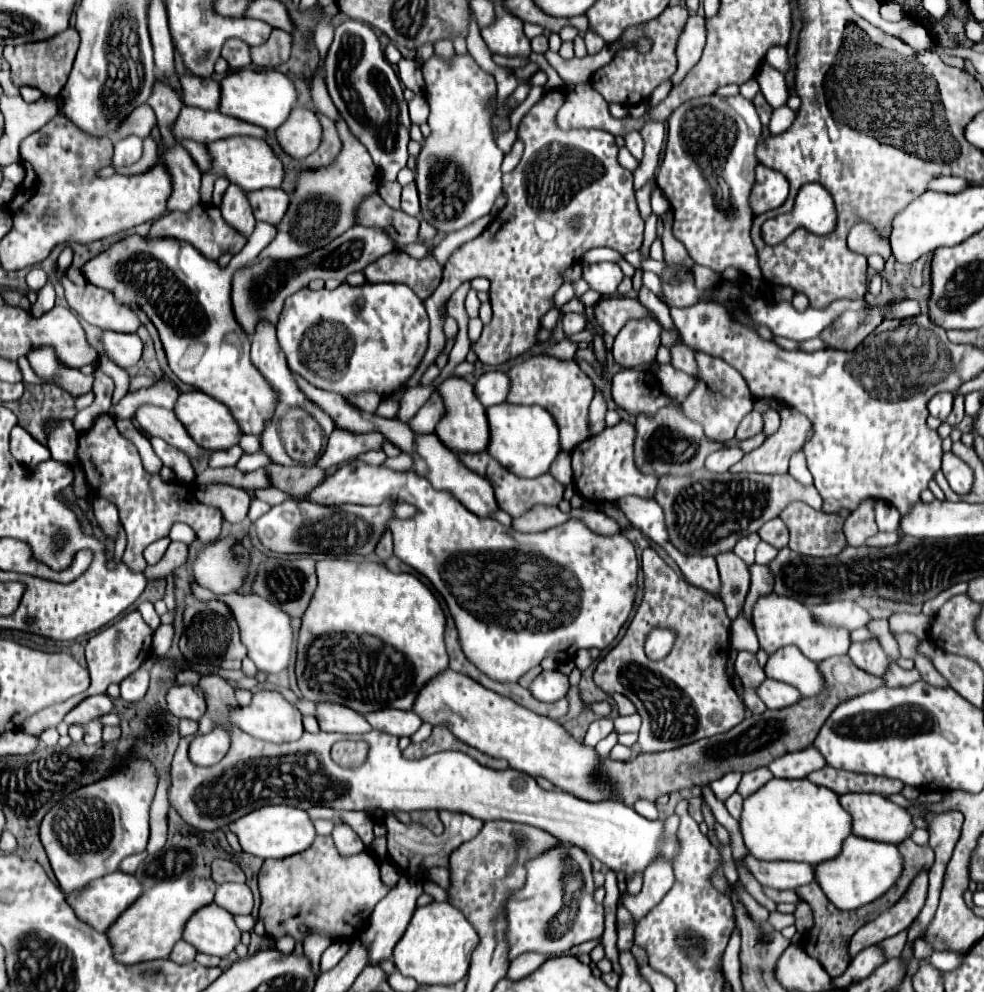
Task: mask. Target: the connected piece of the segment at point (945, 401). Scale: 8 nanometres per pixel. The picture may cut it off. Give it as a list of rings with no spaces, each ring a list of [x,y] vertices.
[[[945,391],[945,393],[937,393],[931,401],[929,401],[929,413],[933,417],[939,417],[941,421],[947,419],[947,415],[951,413],[951,407],[953,407],[953,393]]]

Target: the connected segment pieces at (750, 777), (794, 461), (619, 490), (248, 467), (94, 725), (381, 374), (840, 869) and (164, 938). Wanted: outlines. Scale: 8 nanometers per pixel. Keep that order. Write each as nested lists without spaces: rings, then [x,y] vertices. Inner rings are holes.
[[[765,767],[765,769],[755,769],[755,771],[749,771],[749,773],[743,773],[743,779],[741,779],[741,783],[739,783],[739,789],[737,789],[737,793],[745,799],[745,797],[749,797],[751,793],[755,793],[757,789],[761,789],[767,781],[771,781],[771,773],[769,773],[769,769]]]
[[[795,453],[793,457],[791,457],[791,465],[789,465],[789,473],[791,473],[791,477],[795,477],[799,483],[803,483],[803,485],[811,485],[813,481],[811,481],[811,473],[809,473],[809,469],[807,469],[807,465],[805,465],[805,455],[803,453]]]
[[[621,421],[615,427],[605,427],[599,435],[593,435],[587,441],[579,443],[571,451],[573,483],[577,487],[577,493],[591,503],[617,501],[627,495],[653,497],[659,477],[639,473],[639,469],[635,469],[633,451],[635,451],[635,425],[631,425],[629,421]]]
[[[257,451],[257,453],[245,453],[243,455],[243,471],[253,471],[253,469],[259,469],[259,467],[267,467],[271,461],[267,461],[265,453]]]
[[[99,719],[87,723],[87,727],[85,727],[85,743],[87,743],[87,745],[99,743],[99,741],[101,741],[101,731],[103,731],[103,725],[101,725]]]
[[[341,283],[333,291],[301,289],[285,301],[277,323],[277,339],[287,357],[289,369],[301,375],[313,387],[339,395],[377,391],[381,397],[385,397],[401,389],[427,349],[427,333],[429,319],[423,301],[407,285],[399,283],[363,283],[359,287]]]
[[[849,835],[843,843],[843,851],[839,853],[839,857],[815,867],[815,881],[821,885],[823,893],[829,897],[831,903],[835,903],[843,911],[851,911],[883,897],[891,887],[895,887],[895,881],[899,881],[901,873],[903,855],[899,853],[897,845]]]
[[[179,877],[163,881],[147,891],[111,925],[107,931],[113,947],[115,959],[123,965],[133,965],[141,961],[167,959],[171,949],[183,937],[183,925],[197,913],[201,907],[213,903],[217,883],[205,877]]]

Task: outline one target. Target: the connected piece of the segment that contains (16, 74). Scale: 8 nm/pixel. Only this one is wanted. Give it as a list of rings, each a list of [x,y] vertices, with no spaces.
[[[69,27],[47,41],[33,41],[33,43],[23,43],[17,47],[15,45],[5,47],[3,57],[11,65],[11,81],[15,83],[15,87],[35,87],[45,97],[55,99],[59,91],[63,89],[63,85],[67,83],[77,49],[79,49],[79,33]]]

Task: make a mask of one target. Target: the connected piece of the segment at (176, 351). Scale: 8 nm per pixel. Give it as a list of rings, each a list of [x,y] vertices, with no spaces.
[[[257,223],[243,251],[233,255],[227,267],[203,257],[191,243],[169,237],[147,239],[141,235],[119,239],[81,267],[91,285],[111,291],[121,305],[139,305],[159,331],[171,371],[183,383],[227,405],[243,433],[249,435],[263,431],[277,399],[275,391],[249,361],[249,337],[235,321],[229,305],[231,277],[235,269],[255,261],[261,249],[275,239],[275,233],[277,227]]]

